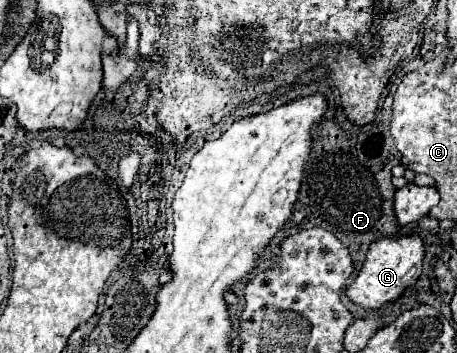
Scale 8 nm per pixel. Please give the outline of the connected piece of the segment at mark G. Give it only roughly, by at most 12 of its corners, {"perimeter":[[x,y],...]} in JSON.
{"perimeter":[[420,236],[378,238],[346,296],[380,310],[422,274]]}

